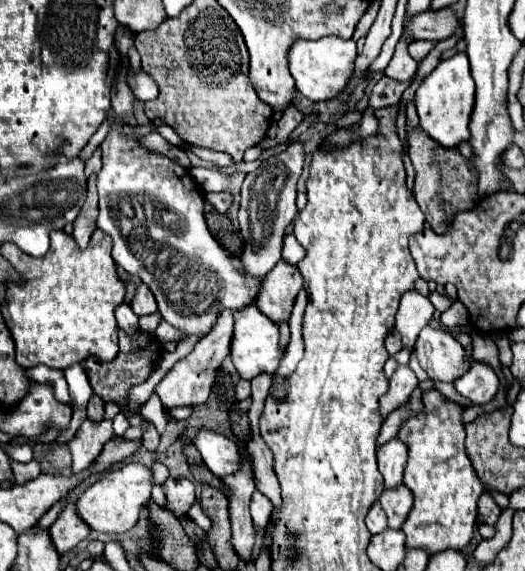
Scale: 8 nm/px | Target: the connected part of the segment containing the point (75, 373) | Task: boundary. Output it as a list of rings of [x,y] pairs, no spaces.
[[[76,363],[76,365],[64,369],[64,375],[66,375],[68,387],[70,387],[70,395],[74,399],[74,413],[72,413],[72,421],[70,421],[68,429],[56,438],[56,444],[69,442],[74,438],[78,427],[86,419],[86,405],[92,397],[92,387],[88,383],[88,375],[86,375],[84,365]]]

